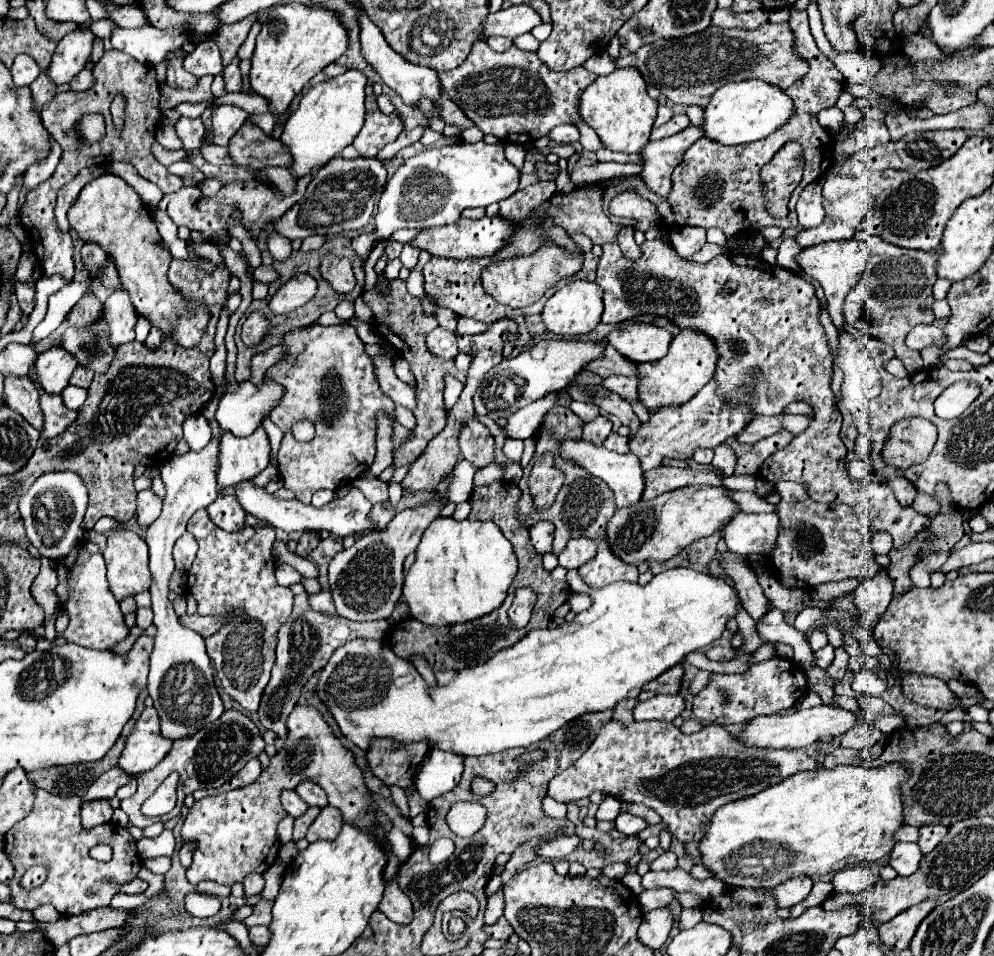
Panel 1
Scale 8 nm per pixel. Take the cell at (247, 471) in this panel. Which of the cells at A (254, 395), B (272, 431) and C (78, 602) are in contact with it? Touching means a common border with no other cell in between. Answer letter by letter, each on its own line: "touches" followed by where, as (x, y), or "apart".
A: touches (239, 435)
B: touches (268, 441)
C: apart

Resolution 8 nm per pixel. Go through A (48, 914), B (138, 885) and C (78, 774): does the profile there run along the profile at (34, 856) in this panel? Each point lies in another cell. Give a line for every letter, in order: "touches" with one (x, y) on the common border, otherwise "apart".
A: touches (50, 905)
B: touches (125, 882)
C: touches (58, 795)

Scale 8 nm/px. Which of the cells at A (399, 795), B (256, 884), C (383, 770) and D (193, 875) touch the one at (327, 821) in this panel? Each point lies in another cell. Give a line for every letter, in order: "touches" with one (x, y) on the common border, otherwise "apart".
A: apart
B: apart
C: apart
D: touches (338, 809)

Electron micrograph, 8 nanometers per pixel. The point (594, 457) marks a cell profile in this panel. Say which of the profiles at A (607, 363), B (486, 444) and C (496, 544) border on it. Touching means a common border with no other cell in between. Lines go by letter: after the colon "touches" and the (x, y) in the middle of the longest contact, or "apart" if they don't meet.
A: apart
B: apart
C: apart

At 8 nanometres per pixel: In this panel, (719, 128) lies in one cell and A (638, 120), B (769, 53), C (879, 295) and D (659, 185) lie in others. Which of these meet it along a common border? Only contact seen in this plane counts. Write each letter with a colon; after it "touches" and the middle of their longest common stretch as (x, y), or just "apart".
A: apart
B: touches (744, 80)
C: apart
D: touches (703, 130)

